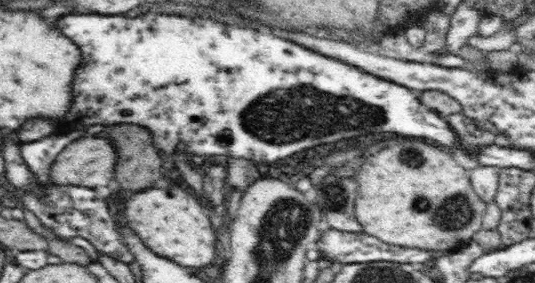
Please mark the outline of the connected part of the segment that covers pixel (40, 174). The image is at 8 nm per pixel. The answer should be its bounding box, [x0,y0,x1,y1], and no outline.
[21,130,83,185]

